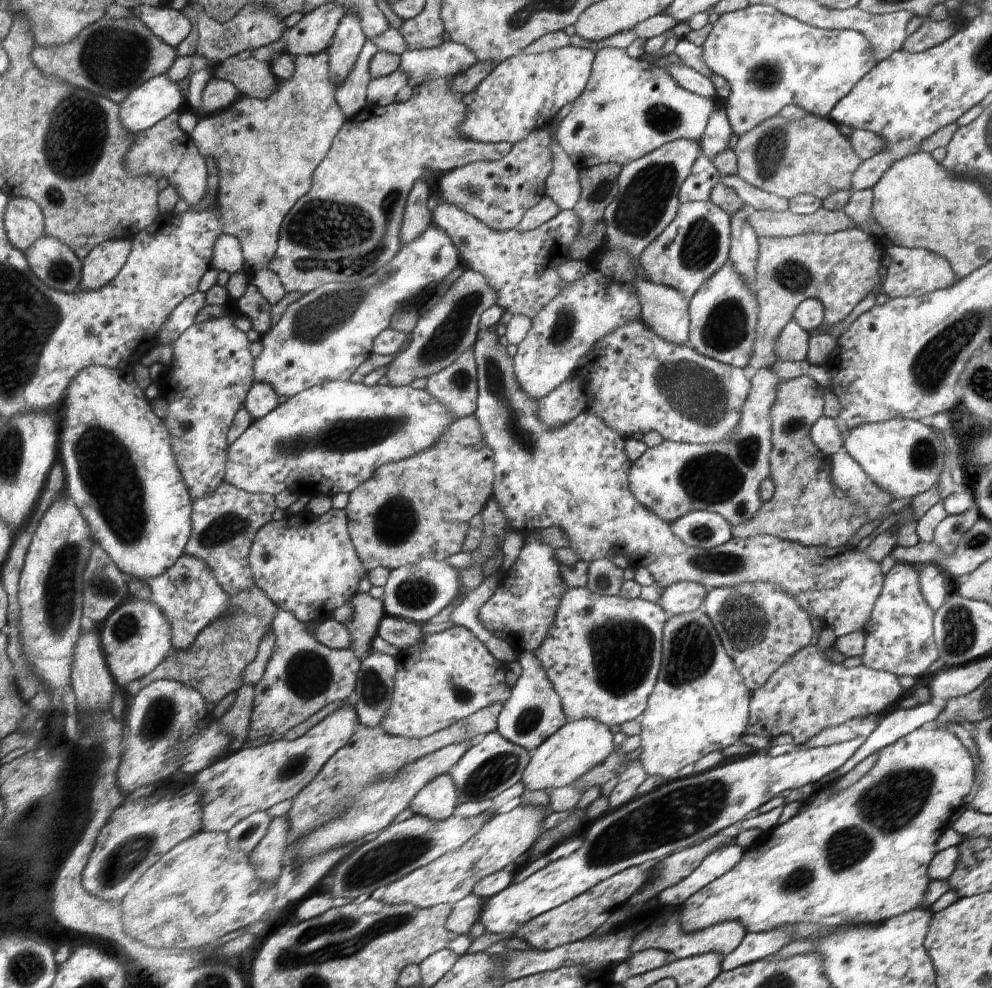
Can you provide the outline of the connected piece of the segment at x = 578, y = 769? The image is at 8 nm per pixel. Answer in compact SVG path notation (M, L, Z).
M592 718L564 724L546 742L535 748L529 767L524 771L522 784L528 790L551 790L566 787L588 775L614 752L612 732L608 725Z

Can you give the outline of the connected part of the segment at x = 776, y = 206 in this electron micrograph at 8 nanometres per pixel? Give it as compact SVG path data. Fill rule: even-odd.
M722 176L720 182L733 188L742 200L744 206L750 206L760 211L788 211L789 200L748 184L737 176Z

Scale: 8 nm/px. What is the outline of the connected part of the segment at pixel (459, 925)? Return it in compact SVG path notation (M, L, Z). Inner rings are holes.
M470 893L466 899L454 903L452 912L446 918L446 928L458 936L468 935L472 926L480 920L486 901Z

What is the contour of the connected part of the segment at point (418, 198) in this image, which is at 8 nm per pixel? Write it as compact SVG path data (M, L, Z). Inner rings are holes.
M420 179L412 187L412 194L407 199L406 214L403 216L402 244L410 244L418 240L433 224L432 212L426 207L430 193L424 179Z

